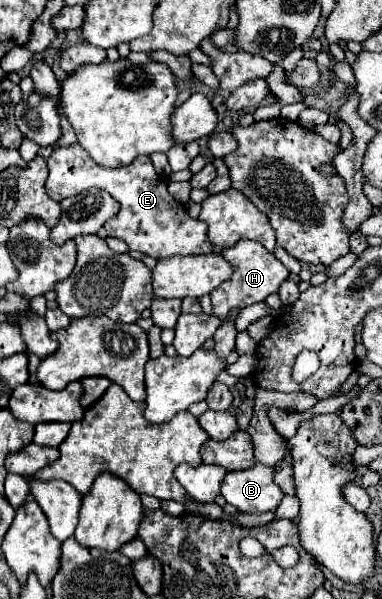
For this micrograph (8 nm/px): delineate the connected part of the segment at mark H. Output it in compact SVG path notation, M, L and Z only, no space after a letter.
M240 240L236 246L222 250L222 256L234 266L234 274L210 294L216 316L226 316L232 308L244 308L244 306L266 300L270 294L278 292L280 284L290 274L286 266L274 254L270 254L266 248L250 240Z

